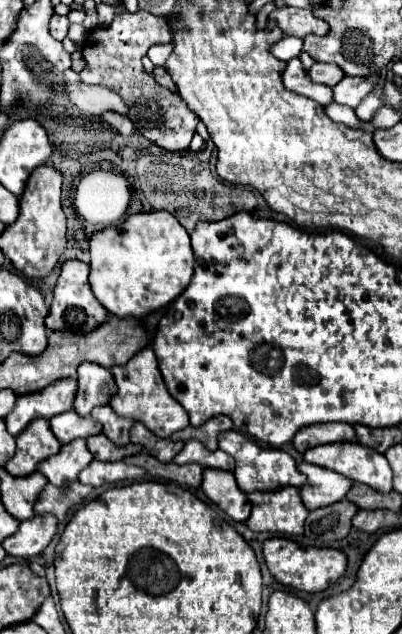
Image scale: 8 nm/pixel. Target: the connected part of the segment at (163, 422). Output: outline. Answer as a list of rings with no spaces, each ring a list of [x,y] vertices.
[[[149,347],[137,351],[125,365],[113,367],[111,373],[115,377],[119,391],[111,399],[109,405],[119,417],[131,417],[133,421],[143,423],[147,429],[151,429],[153,435],[157,435],[161,439],[167,439],[171,433],[181,431],[189,425],[187,411],[169,395],[169,391],[161,379],[161,373],[159,373],[157,357]]]

